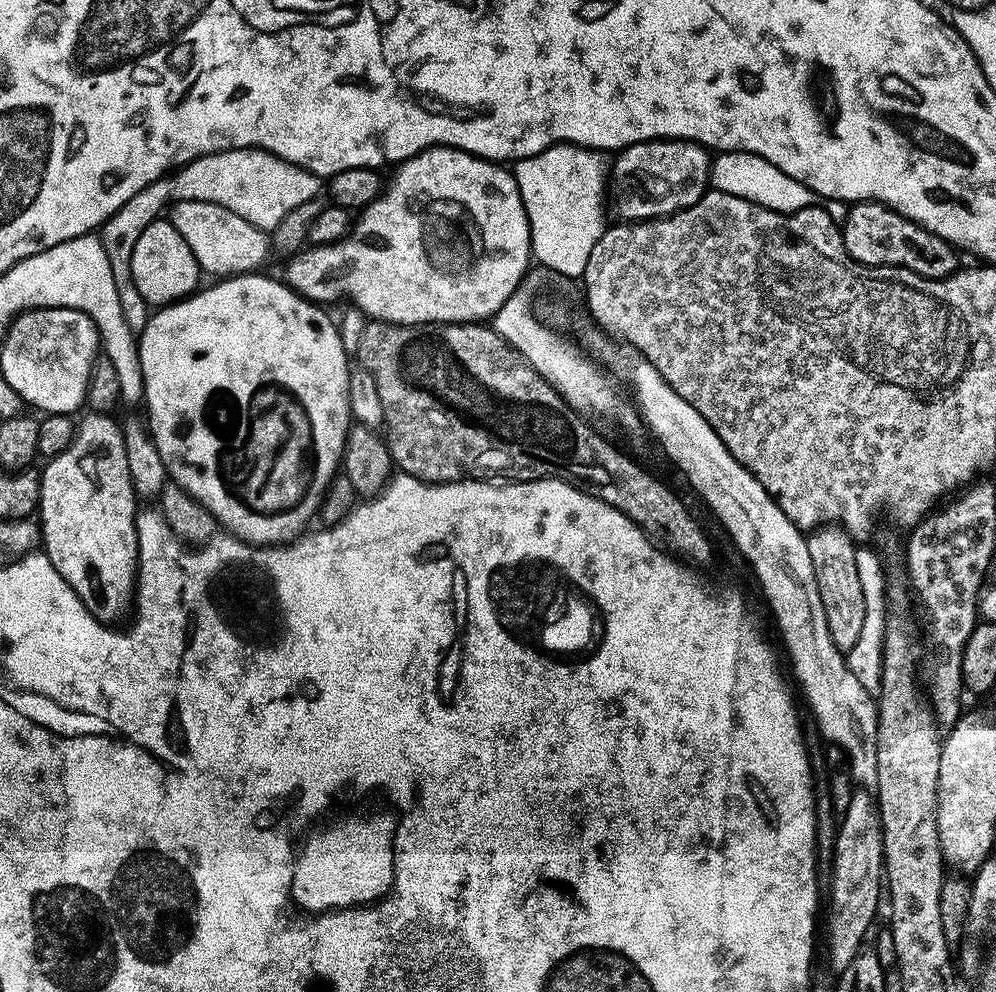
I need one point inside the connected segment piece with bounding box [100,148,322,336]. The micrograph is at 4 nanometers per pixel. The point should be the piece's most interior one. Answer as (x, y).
(263, 189)

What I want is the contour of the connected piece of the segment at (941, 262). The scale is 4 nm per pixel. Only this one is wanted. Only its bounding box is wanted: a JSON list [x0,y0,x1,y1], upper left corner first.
[842,202,962,280]

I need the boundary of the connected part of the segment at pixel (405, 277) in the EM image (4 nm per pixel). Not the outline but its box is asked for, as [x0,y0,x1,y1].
[286,148,534,328]

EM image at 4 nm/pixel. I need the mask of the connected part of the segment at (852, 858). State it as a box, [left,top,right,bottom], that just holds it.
[828,791,884,974]

